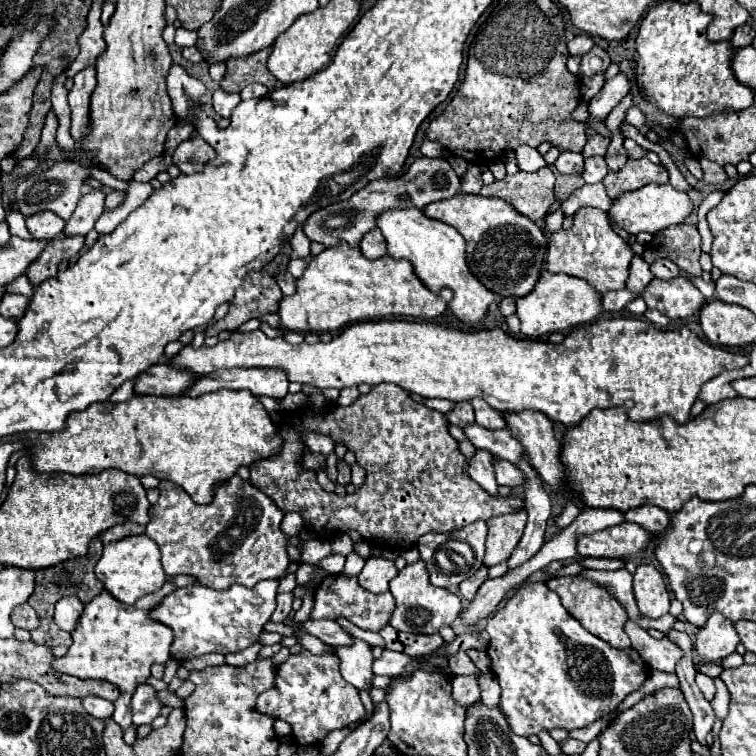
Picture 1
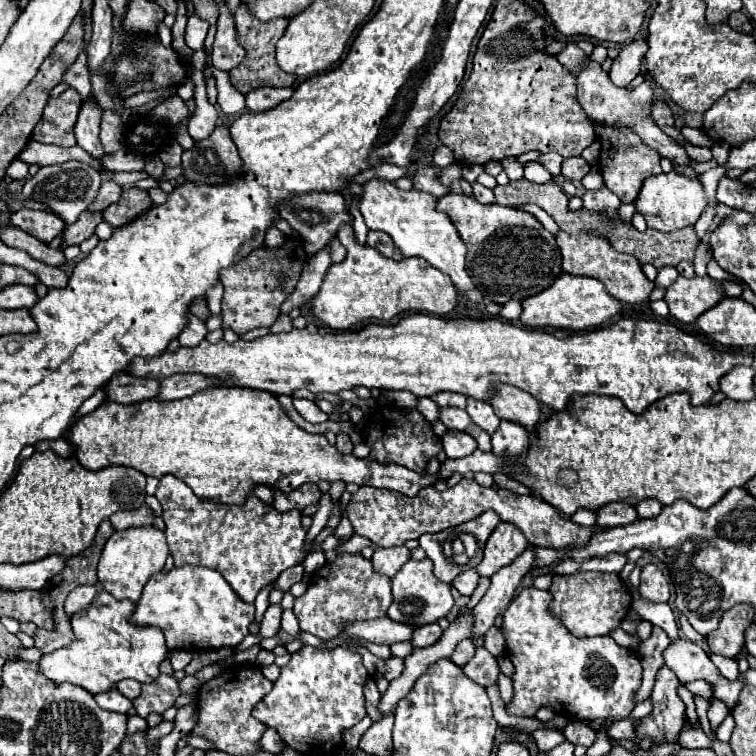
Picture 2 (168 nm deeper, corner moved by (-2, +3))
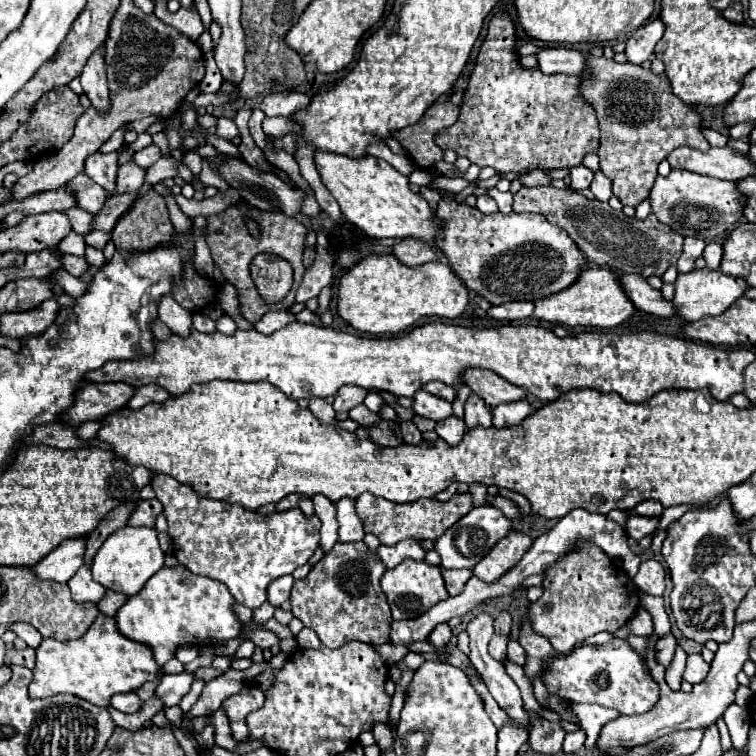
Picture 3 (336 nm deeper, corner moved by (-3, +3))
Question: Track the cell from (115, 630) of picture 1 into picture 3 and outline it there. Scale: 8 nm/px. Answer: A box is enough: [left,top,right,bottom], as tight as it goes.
[29,613,157,707]

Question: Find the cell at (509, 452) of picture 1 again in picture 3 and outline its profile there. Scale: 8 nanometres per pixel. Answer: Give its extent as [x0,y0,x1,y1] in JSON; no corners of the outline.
[413,389,453,421]

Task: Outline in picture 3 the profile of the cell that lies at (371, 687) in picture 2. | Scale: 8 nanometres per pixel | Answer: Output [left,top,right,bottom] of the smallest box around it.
[373,723,393,751]

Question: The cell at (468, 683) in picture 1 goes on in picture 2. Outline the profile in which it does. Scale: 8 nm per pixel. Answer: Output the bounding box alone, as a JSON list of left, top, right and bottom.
[464,647,500,687]

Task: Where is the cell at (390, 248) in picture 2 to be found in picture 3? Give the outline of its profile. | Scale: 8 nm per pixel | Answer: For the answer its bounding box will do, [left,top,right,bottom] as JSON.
[393,239,439,267]

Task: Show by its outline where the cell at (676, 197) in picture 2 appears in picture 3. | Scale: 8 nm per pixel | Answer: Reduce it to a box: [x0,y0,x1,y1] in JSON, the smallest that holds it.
[651,169,745,239]

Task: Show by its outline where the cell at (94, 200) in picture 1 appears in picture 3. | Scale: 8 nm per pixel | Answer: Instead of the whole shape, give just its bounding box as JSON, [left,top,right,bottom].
[117,159,145,193]

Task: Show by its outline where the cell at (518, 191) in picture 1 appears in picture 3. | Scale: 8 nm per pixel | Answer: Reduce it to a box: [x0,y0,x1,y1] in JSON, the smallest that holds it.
[513,187,683,279]

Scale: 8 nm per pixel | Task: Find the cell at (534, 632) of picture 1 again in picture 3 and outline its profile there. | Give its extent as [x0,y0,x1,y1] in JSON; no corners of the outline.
[519,613,659,715]

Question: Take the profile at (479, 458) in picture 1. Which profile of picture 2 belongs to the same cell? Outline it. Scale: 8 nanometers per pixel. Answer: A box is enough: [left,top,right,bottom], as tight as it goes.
[442,431,478,459]

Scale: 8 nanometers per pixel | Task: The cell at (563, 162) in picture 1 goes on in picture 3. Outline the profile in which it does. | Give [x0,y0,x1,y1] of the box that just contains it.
[569,165,593,191]

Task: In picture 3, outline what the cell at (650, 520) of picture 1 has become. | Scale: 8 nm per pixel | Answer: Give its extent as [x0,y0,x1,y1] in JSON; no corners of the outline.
[633,499,663,517]

